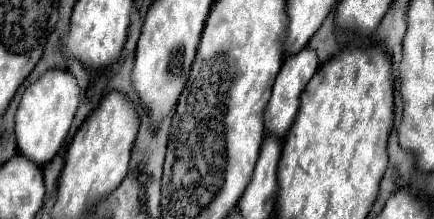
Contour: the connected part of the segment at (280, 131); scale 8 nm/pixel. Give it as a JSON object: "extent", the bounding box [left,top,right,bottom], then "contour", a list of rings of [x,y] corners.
{"extent":[264,47,318,139],"contour":[[[304,47],[300,53],[292,55],[292,57],[286,57],[278,77],[276,77],[276,83],[274,83],[274,89],[272,89],[272,97],[264,109],[264,127],[266,127],[266,133],[268,135],[274,135],[278,139],[284,139],[292,121],[296,119],[296,113],[298,113],[298,107],[300,107],[300,95],[302,91],[306,89],[308,81],[312,79],[312,75],[316,73],[318,69],[318,55],[314,49],[310,47]]]}

